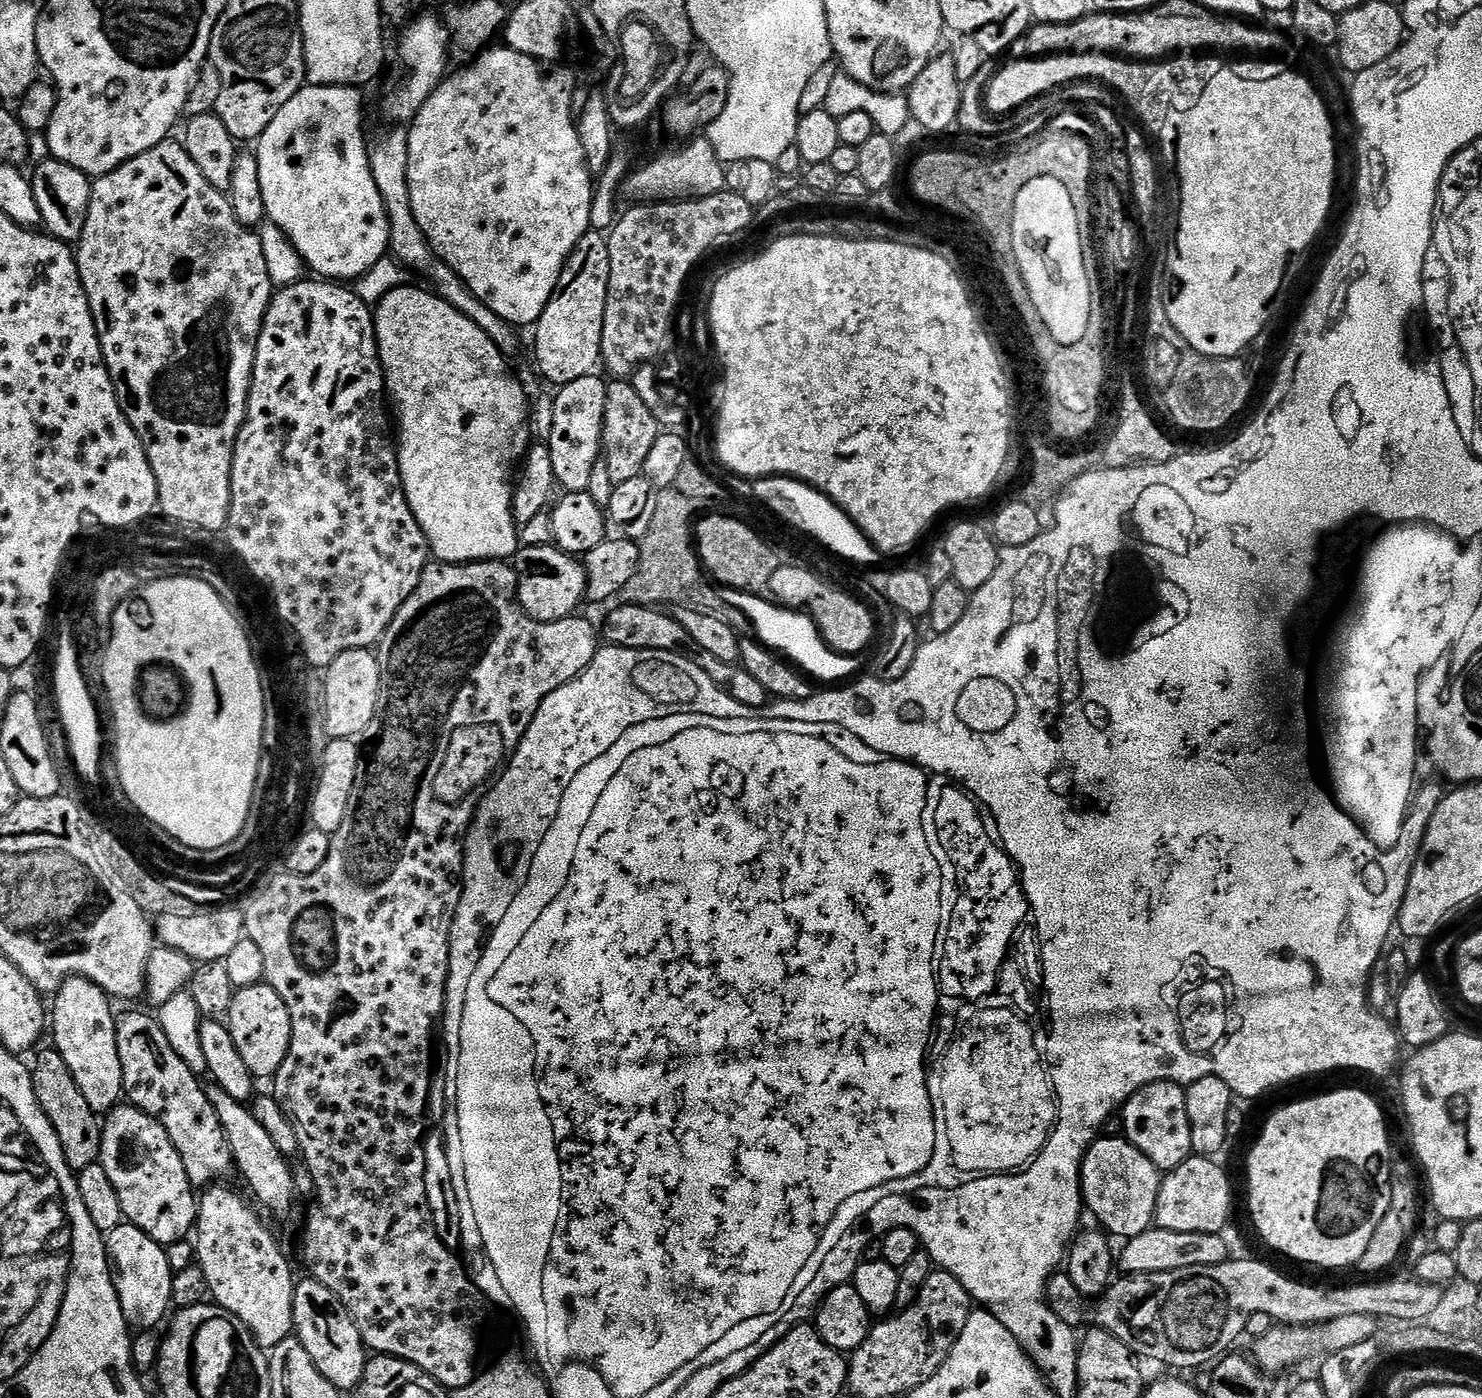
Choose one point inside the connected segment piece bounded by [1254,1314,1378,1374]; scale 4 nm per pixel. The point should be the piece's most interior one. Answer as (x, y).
(1284, 1346)

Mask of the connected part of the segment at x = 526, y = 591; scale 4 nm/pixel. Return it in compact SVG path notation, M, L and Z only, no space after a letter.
M551 543L521 547L514 557L514 596L521 608L538 624L554 624L573 615L588 594L588 575L577 557Z

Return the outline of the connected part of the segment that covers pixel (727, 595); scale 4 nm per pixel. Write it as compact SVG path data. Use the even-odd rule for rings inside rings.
M723 589L721 596L724 603L741 609L748 616L749 623L753 626L754 632L756 628L757 633L755 632L755 635L762 644L796 657L816 677L826 682L840 680L848 677L859 668L860 664L857 661L859 659L855 655L839 653L828 647L820 631L818 631L816 623L807 613L785 608L761 595L742 592L737 589Z

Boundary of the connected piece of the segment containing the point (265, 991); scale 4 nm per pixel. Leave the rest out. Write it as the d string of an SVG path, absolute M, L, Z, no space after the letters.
M267 982L239 989L234 998L234 1006L230 1006L228 1011L226 1023L234 1038L234 1046L238 1046L238 1054L242 1054L242 1062L246 1062L253 1077L275 1077L282 1062L288 1057L292 1033L288 1007L286 1002L282 1002L280 993Z

